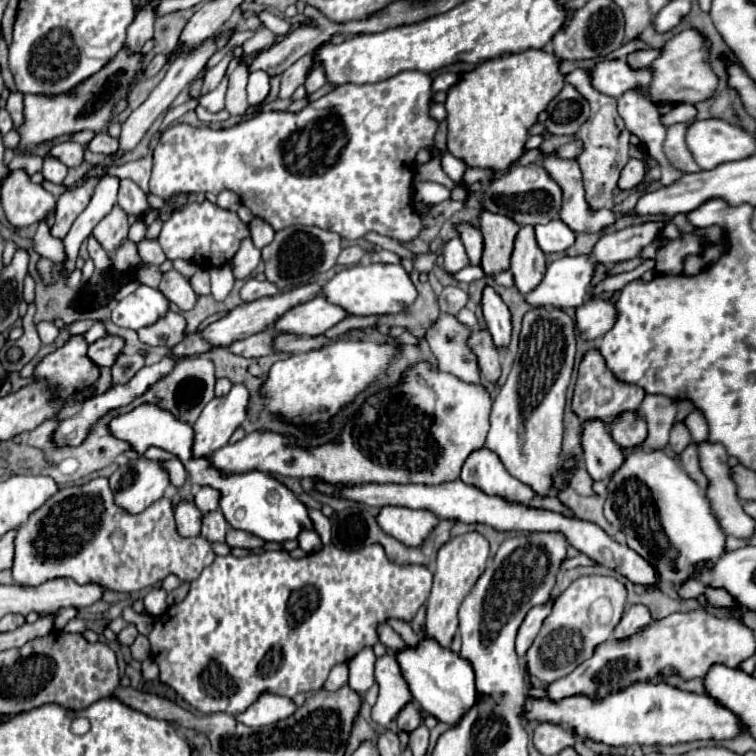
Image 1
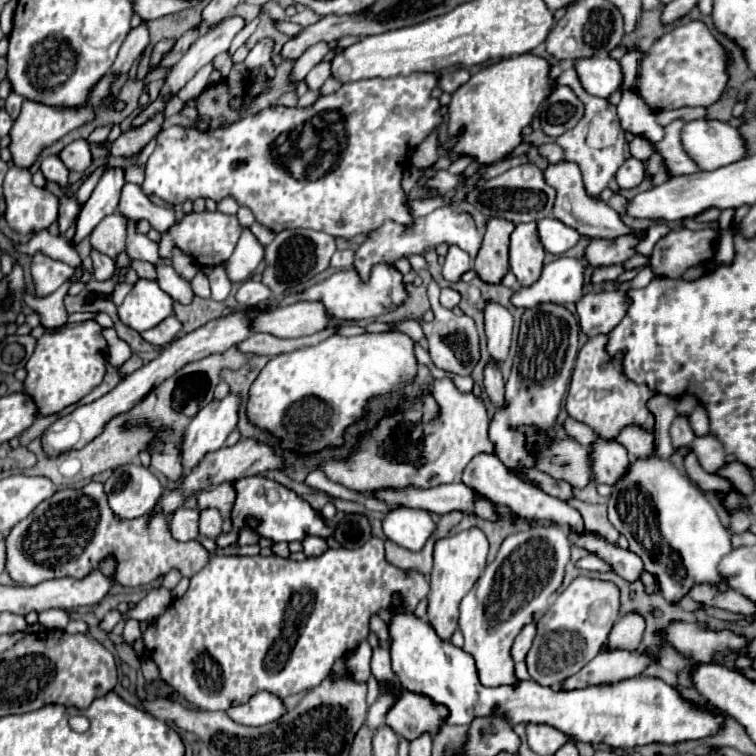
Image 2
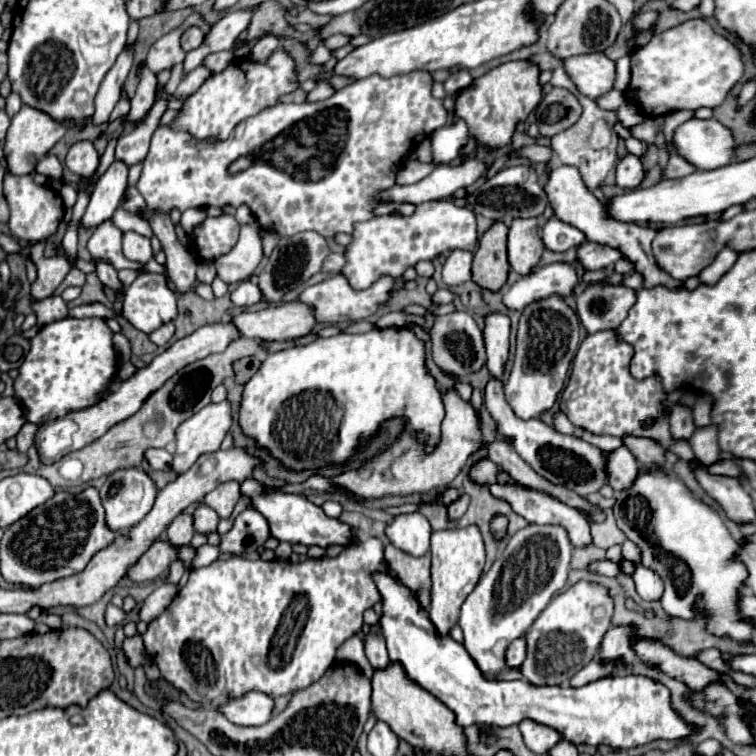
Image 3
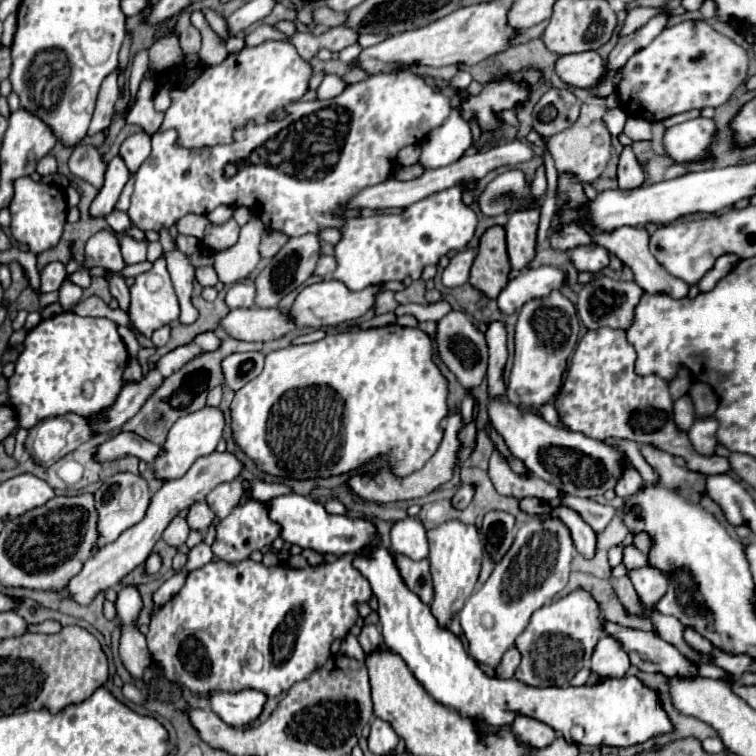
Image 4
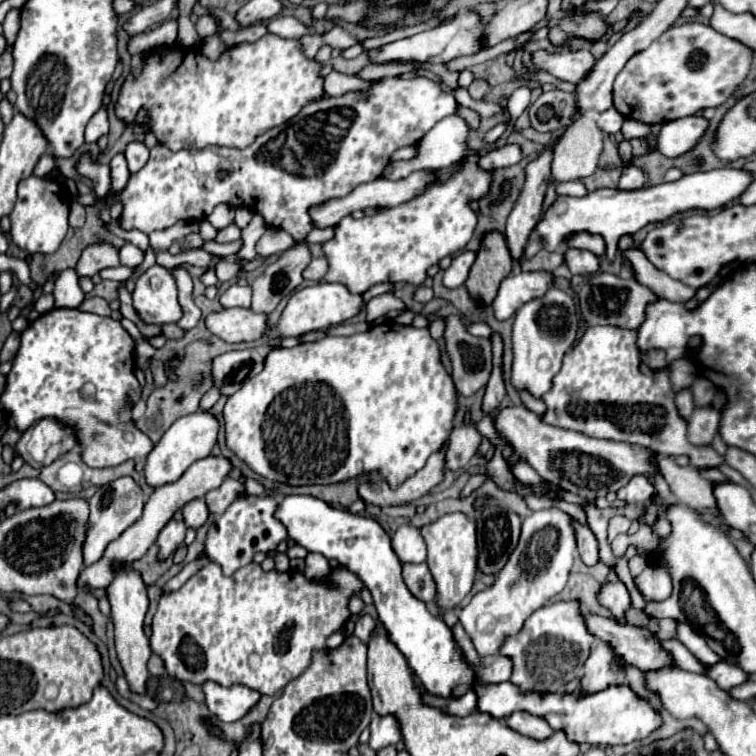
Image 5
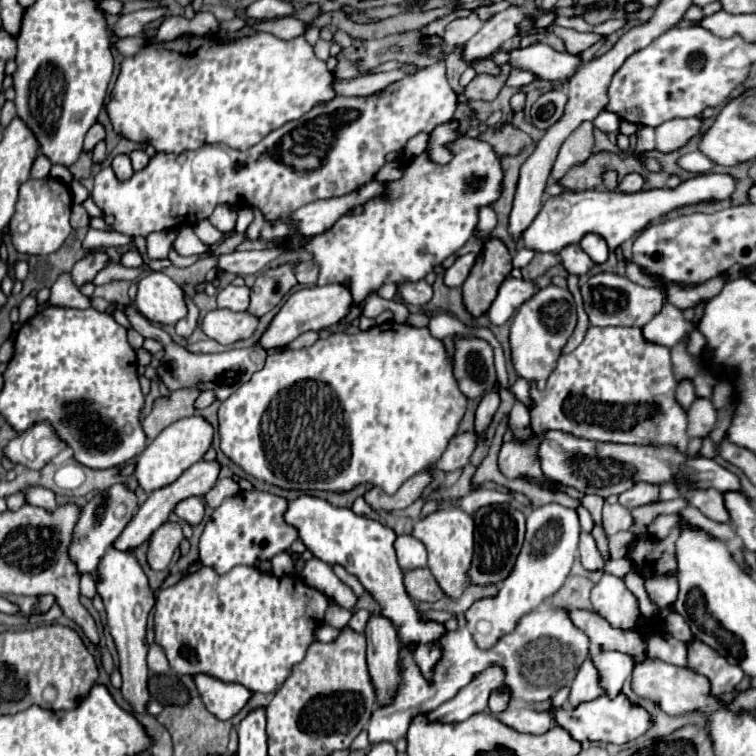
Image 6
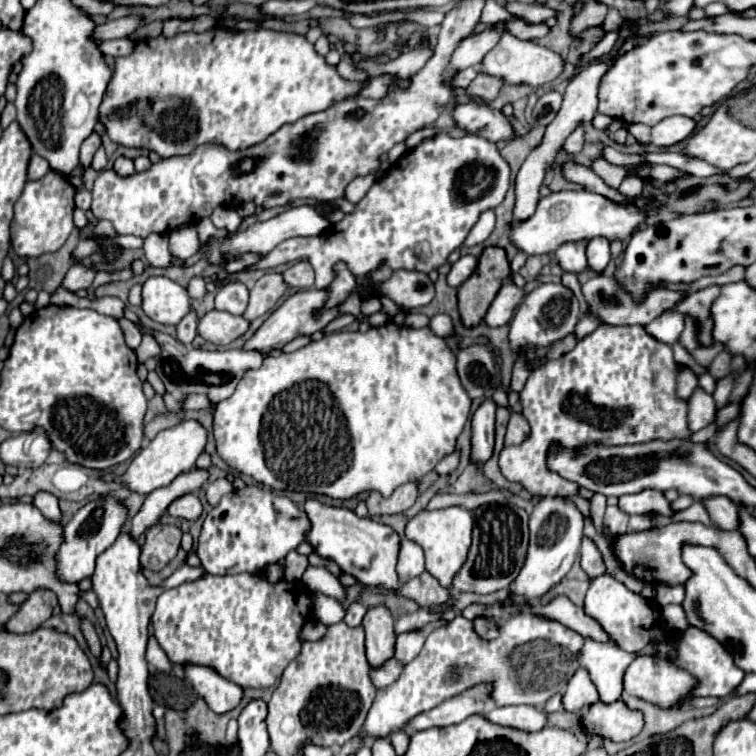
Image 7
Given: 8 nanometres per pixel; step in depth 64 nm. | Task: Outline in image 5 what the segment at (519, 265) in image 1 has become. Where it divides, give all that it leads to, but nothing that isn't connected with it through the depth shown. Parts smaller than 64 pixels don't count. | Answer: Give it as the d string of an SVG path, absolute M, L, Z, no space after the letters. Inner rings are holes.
M548 148L544 154L540 154L534 162L526 166L526 184L508 216L504 236L514 262L522 260L532 228L536 228L536 224L540 222L546 184L550 178L550 162L552 162L552 150Z

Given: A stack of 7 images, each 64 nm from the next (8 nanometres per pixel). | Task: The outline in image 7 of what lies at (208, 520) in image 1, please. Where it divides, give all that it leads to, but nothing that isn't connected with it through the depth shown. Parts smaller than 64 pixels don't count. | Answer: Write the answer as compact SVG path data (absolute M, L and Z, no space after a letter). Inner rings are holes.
M186 494L178 500L174 500L170 506L168 506L168 514L174 516L174 518L184 518L188 522L194 522L200 518L202 514L202 504L200 504L200 498L196 494Z

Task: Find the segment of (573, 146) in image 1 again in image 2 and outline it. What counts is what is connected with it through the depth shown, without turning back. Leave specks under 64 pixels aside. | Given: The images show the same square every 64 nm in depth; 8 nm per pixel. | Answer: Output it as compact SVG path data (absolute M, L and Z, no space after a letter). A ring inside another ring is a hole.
M544 144L544 146L540 146L540 154L546 156L550 164L556 164L556 162L564 160L564 150L558 144Z

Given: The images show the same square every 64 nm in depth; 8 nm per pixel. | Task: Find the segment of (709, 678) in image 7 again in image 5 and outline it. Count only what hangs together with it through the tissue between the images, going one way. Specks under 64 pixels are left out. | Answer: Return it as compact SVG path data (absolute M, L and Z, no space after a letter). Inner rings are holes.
M718 662L714 666L708 666L708 676L716 680L716 684L724 690L730 690L734 686L740 686L748 680L748 674L738 668L738 666L732 666L728 662Z

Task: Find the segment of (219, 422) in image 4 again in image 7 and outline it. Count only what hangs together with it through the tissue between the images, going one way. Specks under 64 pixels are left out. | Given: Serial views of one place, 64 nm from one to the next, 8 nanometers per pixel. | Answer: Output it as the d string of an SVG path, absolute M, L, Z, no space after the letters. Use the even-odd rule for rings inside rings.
M182 420L176 426L162 430L146 448L142 448L122 474L122 480L128 484L130 490L146 496L156 488L168 486L178 474L192 470L198 456L204 452L206 444L208 430L198 420Z

